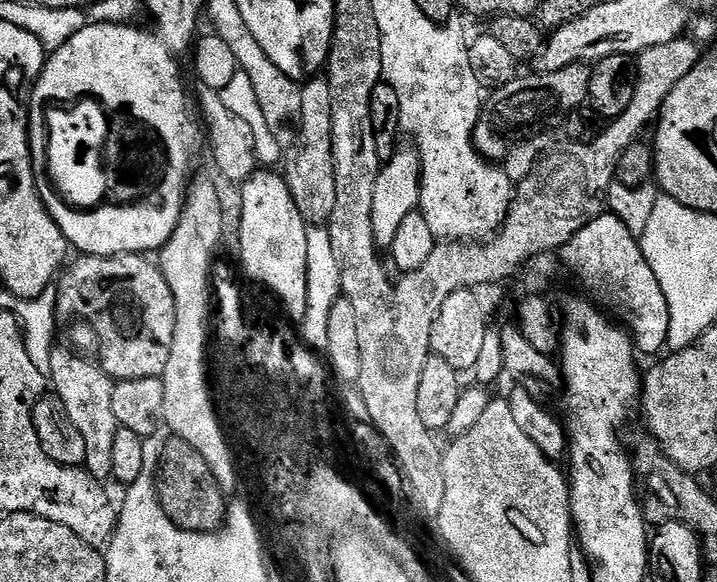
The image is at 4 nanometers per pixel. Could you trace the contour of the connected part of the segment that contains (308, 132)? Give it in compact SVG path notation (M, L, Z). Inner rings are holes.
M316 76L301 87L301 112L296 128L297 139L293 146L284 152L284 177L295 208L306 222L322 222L329 219L336 203L335 166L332 152L331 126L334 119L333 92L325 77Z

